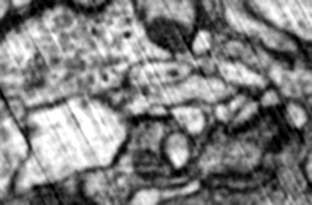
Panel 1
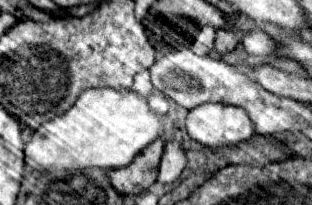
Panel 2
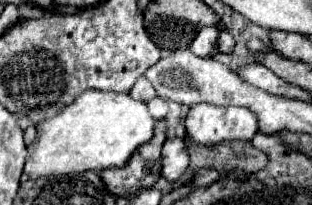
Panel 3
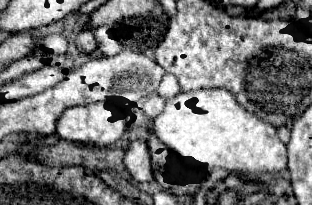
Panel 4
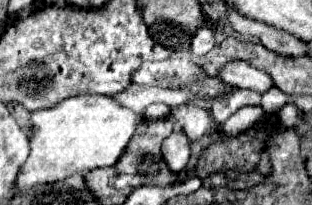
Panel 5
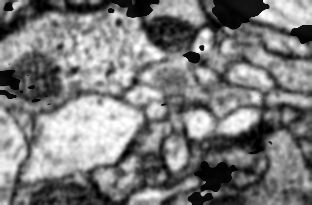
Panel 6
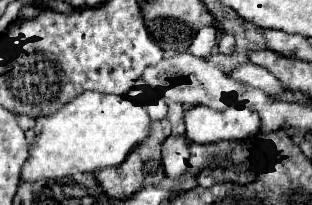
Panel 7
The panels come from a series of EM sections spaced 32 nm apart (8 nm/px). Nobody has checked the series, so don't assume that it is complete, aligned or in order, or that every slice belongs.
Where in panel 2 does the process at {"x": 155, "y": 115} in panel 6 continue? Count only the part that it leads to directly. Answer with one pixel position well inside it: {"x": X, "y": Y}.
{"x": 160, "y": 103}

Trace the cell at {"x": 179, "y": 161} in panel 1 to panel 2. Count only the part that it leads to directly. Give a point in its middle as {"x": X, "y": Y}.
{"x": 173, "y": 163}

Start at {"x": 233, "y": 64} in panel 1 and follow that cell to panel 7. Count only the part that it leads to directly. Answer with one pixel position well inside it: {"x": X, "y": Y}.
{"x": 252, "y": 75}

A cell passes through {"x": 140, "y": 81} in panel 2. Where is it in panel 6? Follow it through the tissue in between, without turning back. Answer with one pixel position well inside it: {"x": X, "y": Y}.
{"x": 141, "y": 95}

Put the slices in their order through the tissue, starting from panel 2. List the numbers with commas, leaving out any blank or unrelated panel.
2, 4, 3, 7, 6, 5, 1

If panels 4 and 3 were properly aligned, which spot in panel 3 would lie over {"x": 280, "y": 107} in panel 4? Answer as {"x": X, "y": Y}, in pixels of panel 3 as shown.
{"x": 31, "y": 107}

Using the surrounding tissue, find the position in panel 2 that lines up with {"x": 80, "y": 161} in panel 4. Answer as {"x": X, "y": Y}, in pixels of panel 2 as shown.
{"x": 231, "y": 161}

